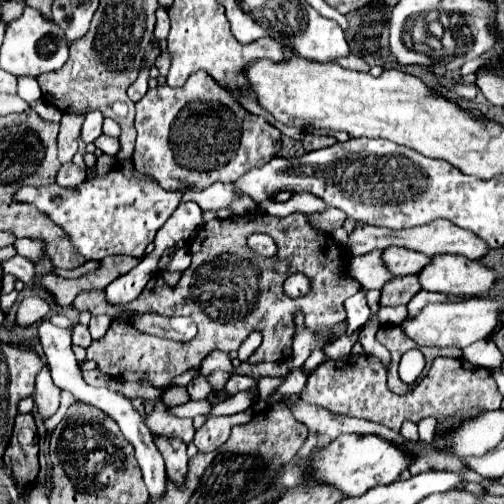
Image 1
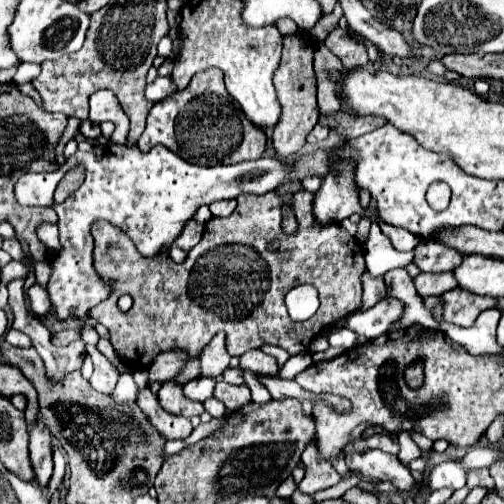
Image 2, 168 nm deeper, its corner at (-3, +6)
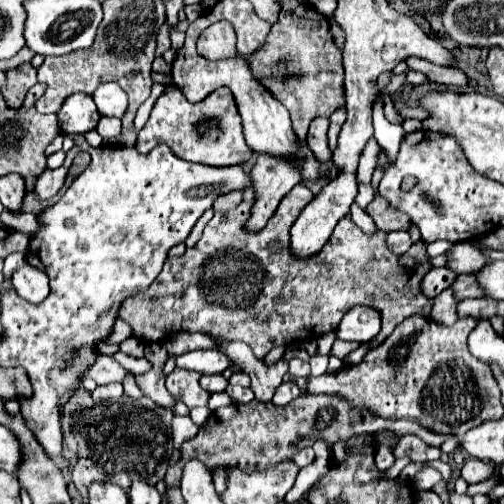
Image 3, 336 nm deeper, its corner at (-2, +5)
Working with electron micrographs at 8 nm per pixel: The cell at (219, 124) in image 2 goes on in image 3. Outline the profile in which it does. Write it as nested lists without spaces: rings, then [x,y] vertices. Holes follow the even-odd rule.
[[[227,87],[215,89],[201,103],[189,103],[179,89],[171,89],[171,91],[163,93],[155,101],[149,121],[139,131],[135,149],[139,153],[149,153],[155,145],[161,145],[161,143],[169,145],[169,149],[179,159],[213,165],[213,167],[243,165],[253,155],[253,151],[247,147],[247,143],[243,139],[237,105]]]

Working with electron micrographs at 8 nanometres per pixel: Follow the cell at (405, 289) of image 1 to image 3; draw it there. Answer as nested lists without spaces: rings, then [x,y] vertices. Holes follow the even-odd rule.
[[[471,273],[457,275],[455,281],[451,283],[451,289],[453,289],[453,297],[457,301],[465,299],[465,297],[481,297],[483,295],[481,287],[477,287],[477,283],[475,283],[475,275],[471,275]]]

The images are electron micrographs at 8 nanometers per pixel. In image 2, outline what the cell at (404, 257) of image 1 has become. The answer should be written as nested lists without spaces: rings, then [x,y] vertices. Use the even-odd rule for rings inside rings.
[[[420,240],[420,244],[414,248],[414,264],[422,272],[450,272],[462,262],[462,254],[458,250],[452,250],[450,246],[442,242],[426,242]]]

